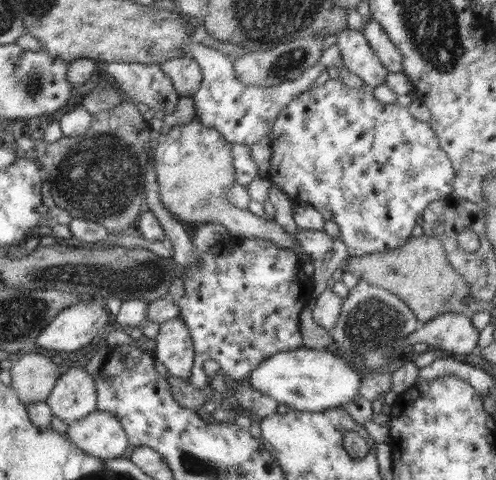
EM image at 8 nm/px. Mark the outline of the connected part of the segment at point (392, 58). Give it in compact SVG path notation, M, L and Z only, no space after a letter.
M369 18L362 33L372 51L389 72L403 73L403 57L400 50L390 41L388 34L374 18Z

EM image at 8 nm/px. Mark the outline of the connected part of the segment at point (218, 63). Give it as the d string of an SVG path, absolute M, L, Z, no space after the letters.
M190 44L183 49L184 57L191 57L199 64L202 74L201 88L194 94L195 116L206 127L218 129L226 140L236 145L252 145L270 135L277 116L291 101L307 92L321 75L316 64L310 66L299 78L286 80L269 88L247 86L234 69L234 63L226 54L201 44Z

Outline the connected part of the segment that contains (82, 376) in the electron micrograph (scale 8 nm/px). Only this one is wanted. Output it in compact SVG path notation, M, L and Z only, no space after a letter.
M85 367L63 370L46 402L52 416L70 424L96 411L96 381Z

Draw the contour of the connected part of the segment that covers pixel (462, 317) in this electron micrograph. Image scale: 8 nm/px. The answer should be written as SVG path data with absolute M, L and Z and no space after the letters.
M444 313L425 322L421 328L398 339L398 344L406 351L416 342L440 348L458 355L474 356L480 338L480 331L474 327L472 319L464 313Z

